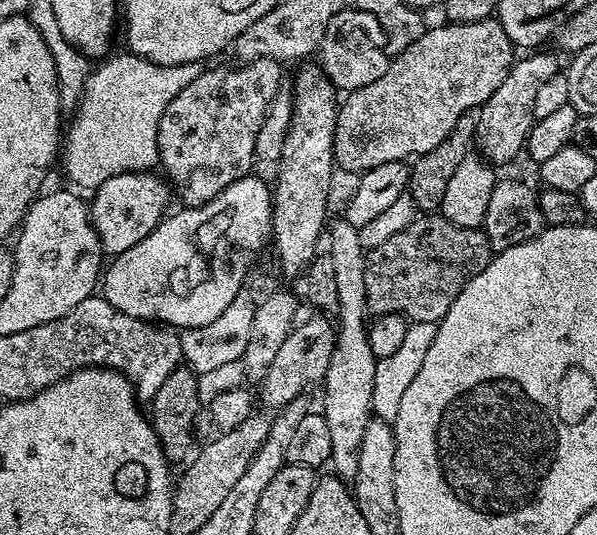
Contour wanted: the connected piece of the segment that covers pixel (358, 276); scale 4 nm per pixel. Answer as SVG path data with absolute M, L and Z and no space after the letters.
M344 216L328 227L327 257L331 260L337 304L335 318L339 323L331 364L325 373L325 407L323 413L331 427L332 473L345 480L352 480L359 468L359 444L363 444L363 432L373 414L373 393L375 392L375 368L378 358L371 352L367 315L370 313L365 299L364 274L367 252L361 246L359 229Z

